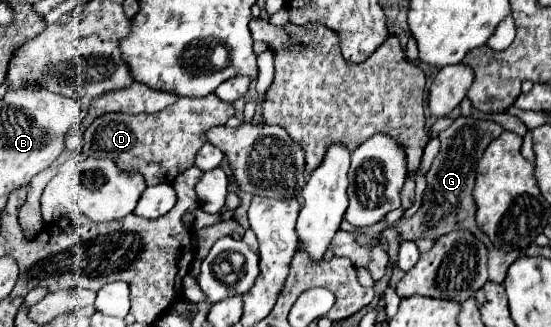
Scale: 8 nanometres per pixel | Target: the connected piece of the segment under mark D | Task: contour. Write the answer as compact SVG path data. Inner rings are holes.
M208 94L206 98L178 98L172 106L164 108L158 114L104 114L96 118L84 132L84 154L90 158L110 158L116 162L120 170L138 170L144 174L146 184L154 186L160 182L172 184L174 178L188 170L194 164L194 156L200 146L206 143L205 134L212 126L222 126L228 118L234 116L234 106L222 102L216 94Z

